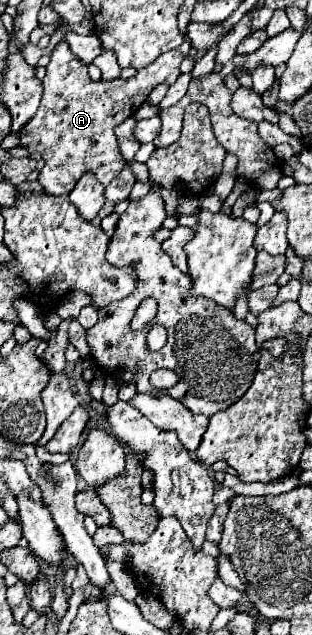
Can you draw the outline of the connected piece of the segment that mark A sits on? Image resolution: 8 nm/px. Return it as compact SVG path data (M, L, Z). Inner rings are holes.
M186 39L180 47L162 53L154 63L140 69L130 79L118 77L112 81L92 81L86 65L74 57L66 41L60 41L50 55L50 63L42 79L44 93L38 113L18 131L18 145L40 151L44 159L44 167L38 173L38 181L44 191L50 195L66 195L74 189L82 173L94 173L102 185L108 185L124 167L114 127L132 117L158 83L170 85L176 81L180 75L180 63L188 55L188 49L190 41Z

